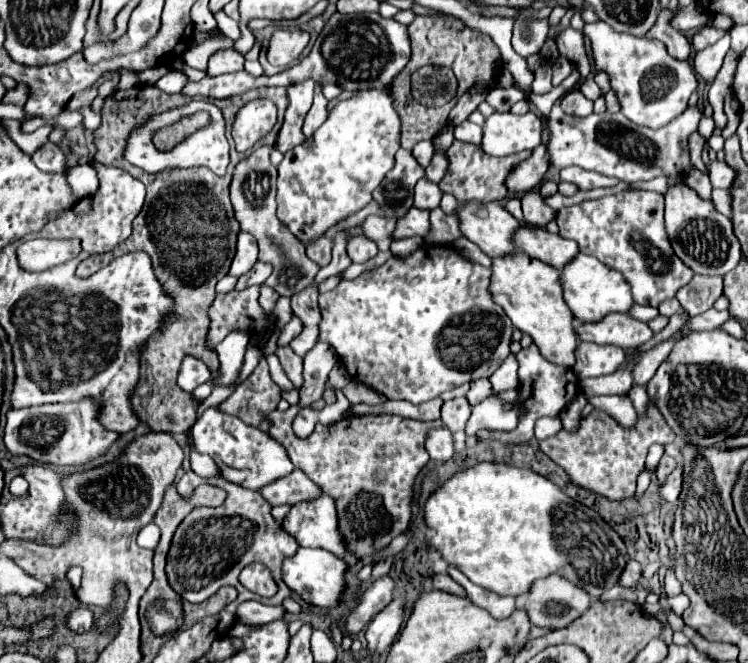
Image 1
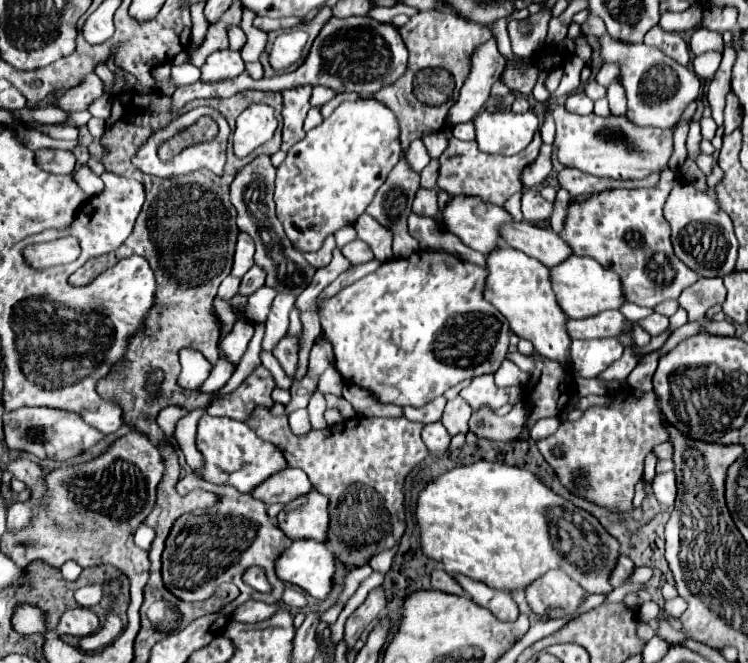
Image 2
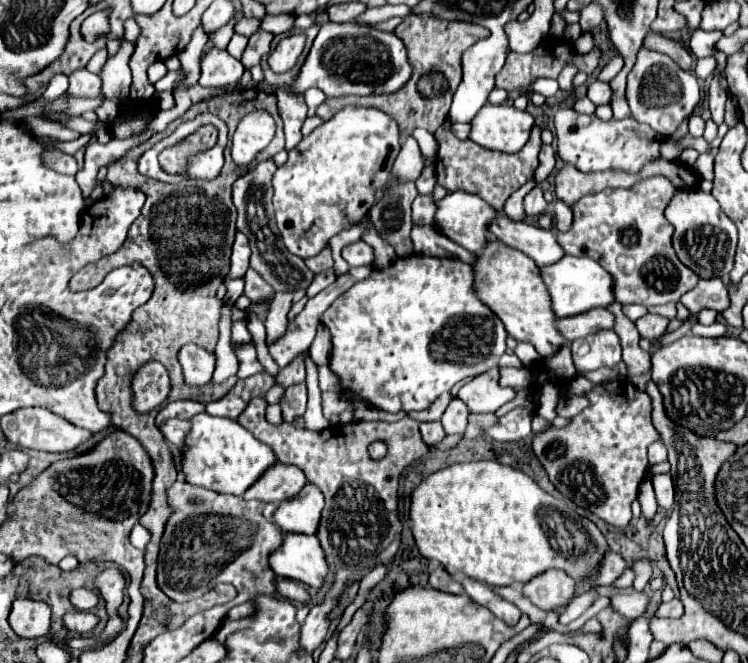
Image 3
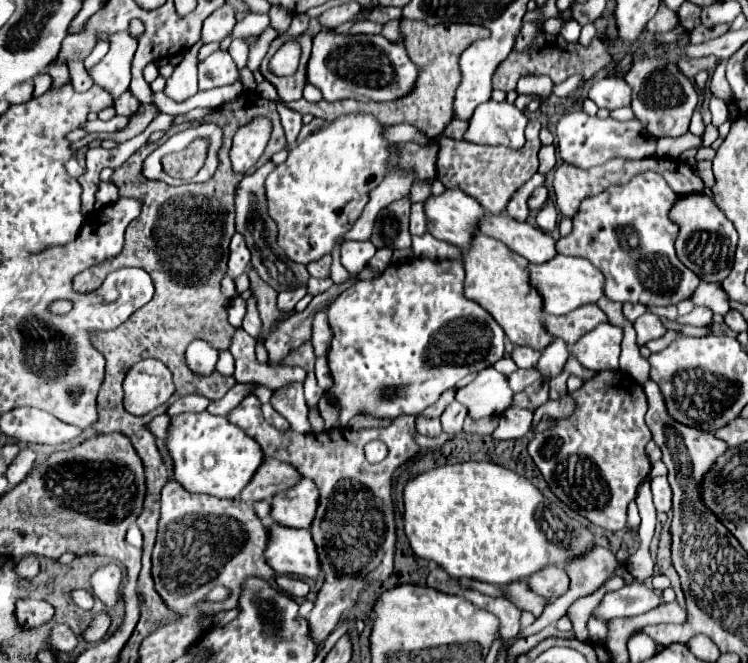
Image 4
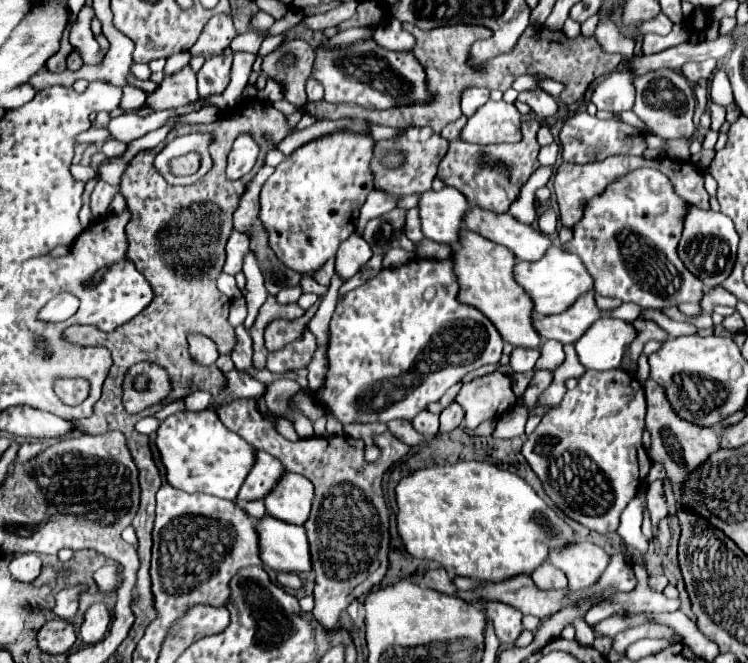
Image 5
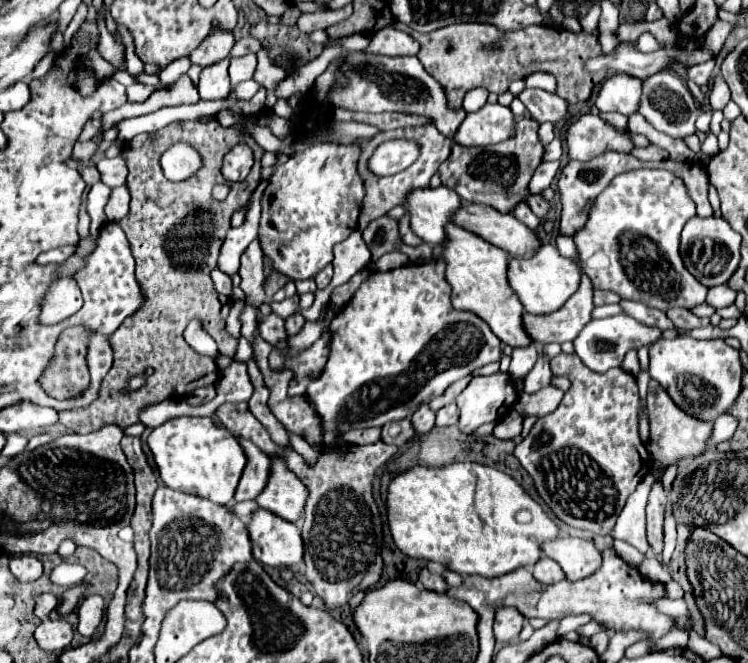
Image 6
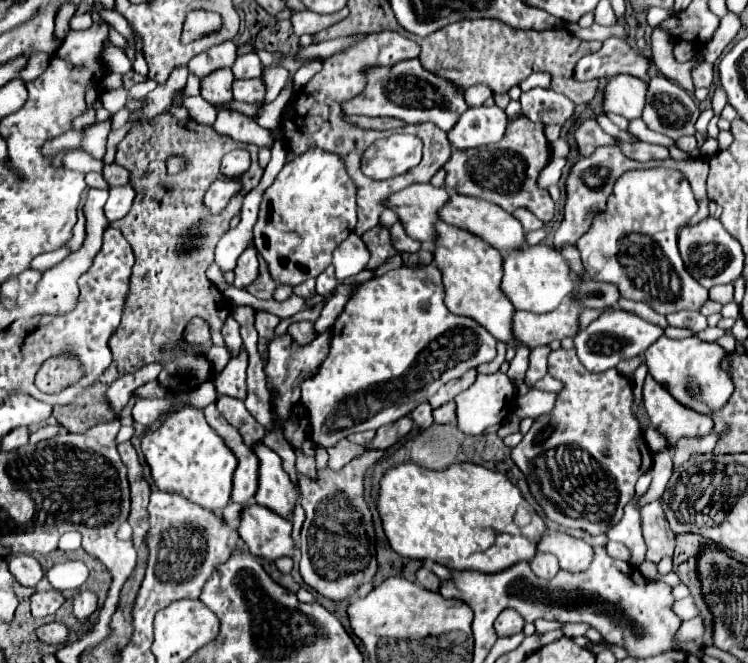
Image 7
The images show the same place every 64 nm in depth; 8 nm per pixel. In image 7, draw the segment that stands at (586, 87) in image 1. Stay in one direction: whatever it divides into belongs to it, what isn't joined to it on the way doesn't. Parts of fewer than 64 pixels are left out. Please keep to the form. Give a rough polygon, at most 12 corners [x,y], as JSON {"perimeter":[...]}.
{"perimeter":[[618,74],[606,84],[602,110],[642,116],[646,82]]}

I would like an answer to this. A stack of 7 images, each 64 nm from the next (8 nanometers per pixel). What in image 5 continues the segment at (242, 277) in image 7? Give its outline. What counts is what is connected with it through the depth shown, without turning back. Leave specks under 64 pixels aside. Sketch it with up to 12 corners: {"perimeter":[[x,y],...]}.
{"perimeter":[[254,254],[244,260],[248,316],[244,328],[256,322],[268,292]]}

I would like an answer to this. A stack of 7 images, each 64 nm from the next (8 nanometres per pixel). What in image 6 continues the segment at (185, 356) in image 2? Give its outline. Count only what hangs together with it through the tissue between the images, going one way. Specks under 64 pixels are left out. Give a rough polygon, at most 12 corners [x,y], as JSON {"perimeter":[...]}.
{"perimeter":[[194,320],[184,330],[186,342],[200,356],[214,358],[216,342]]}

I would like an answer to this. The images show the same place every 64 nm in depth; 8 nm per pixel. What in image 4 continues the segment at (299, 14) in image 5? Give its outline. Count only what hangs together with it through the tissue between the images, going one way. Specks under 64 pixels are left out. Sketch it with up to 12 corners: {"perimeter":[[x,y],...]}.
{"perimeter":[[266,30],[256,38],[248,52],[252,72],[260,68],[276,30]]}

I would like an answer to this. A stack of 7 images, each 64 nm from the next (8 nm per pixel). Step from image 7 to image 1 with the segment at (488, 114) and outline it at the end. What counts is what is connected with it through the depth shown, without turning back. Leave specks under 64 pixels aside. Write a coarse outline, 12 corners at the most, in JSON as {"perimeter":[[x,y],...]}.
{"perimeter":[[534,112],[492,114],[484,124],[482,150],[508,156],[542,142]]}

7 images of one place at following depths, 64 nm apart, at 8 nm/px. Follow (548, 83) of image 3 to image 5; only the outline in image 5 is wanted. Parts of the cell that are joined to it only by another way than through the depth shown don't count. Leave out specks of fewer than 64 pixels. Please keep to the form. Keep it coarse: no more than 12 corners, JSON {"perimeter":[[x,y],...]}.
{"perimeter":[[520,76],[512,84],[518,92],[540,88],[536,76]]}

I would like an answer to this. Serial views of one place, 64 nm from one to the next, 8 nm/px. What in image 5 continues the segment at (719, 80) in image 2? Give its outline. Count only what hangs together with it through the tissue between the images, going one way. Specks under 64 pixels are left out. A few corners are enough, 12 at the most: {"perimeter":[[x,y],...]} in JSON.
{"perimeter":[[710,104],[710,128],[720,130],[726,121],[726,109]]}

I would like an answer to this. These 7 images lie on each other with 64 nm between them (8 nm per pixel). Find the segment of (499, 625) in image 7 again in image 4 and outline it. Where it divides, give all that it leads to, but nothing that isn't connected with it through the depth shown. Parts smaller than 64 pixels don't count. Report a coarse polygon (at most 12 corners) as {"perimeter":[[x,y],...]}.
{"perimeter":[[478,590],[464,598],[498,616],[502,640],[520,632],[520,608]]}

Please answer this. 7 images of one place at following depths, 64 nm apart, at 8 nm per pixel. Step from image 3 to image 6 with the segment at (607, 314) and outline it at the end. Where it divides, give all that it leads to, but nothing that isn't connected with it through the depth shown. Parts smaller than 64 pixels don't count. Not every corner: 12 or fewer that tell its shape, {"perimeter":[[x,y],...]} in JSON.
{"perimeter":[[592,284],[580,290],[560,310],[524,314],[536,344],[574,340],[590,322]]}

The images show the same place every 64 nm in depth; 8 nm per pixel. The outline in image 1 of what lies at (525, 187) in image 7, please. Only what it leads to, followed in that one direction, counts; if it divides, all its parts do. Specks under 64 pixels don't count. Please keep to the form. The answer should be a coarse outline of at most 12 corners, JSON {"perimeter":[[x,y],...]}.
{"perimeter":[[454,140],[442,192],[460,204],[508,194],[506,176],[530,150],[504,158]]}

